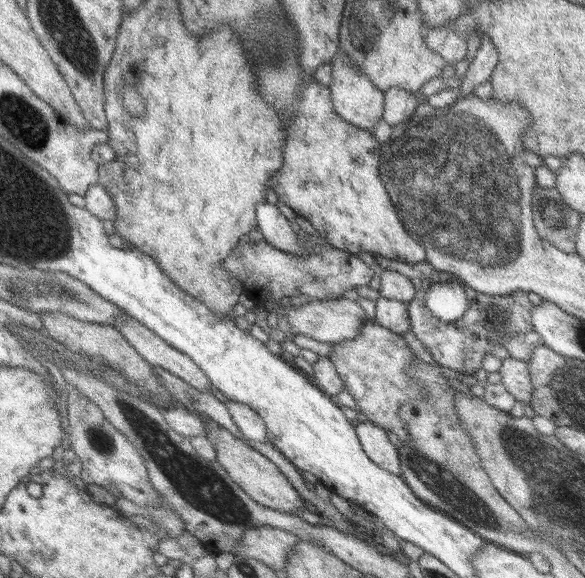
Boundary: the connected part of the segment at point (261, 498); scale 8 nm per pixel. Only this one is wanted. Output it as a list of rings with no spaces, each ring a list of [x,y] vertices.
[[[199,416],[204,424],[204,436],[215,450],[215,461],[226,475],[244,492],[253,502],[270,508],[277,512],[294,515],[296,511],[305,509],[303,501],[298,497],[296,490],[284,479],[284,476],[276,469],[276,466],[267,460],[258,451],[250,448],[244,441],[232,436],[228,430],[220,427],[214,421]]]

